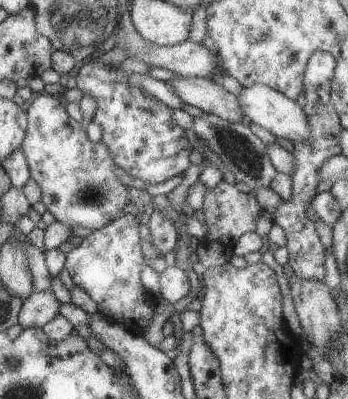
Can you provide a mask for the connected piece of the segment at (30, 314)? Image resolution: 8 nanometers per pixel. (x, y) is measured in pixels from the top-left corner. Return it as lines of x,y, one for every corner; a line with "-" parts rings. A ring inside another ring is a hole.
33,291
21,305
19,324
23,329
43,328
58,315
61,304
53,291

